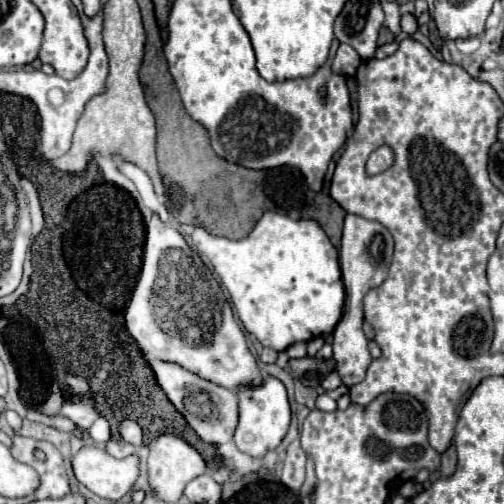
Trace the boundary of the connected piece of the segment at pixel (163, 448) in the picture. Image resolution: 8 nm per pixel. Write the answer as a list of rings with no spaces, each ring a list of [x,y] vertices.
[[[161,435],[157,441],[153,441],[147,463],[149,463],[149,481],[153,493],[165,503],[177,503],[179,497],[183,495],[185,485],[207,471],[207,465],[203,457],[197,453],[197,449],[193,449],[185,439],[177,435]]]

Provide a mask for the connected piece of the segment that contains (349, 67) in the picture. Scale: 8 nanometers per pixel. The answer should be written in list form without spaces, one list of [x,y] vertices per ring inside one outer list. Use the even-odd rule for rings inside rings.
[[[341,43],[337,49],[337,55],[333,59],[333,71],[351,77],[357,71],[359,63],[361,63],[361,57],[357,55],[357,51],[353,47],[349,47],[347,43]]]

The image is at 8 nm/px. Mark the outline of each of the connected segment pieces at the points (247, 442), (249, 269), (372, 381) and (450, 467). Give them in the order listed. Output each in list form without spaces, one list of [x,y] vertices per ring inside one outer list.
[[[265,375],[261,387],[239,387],[237,395],[239,395],[239,425],[233,441],[243,453],[251,457],[263,457],[267,451],[275,449],[281,443],[291,423],[291,409],[285,385],[277,377]]]
[[[267,211],[253,231],[239,241],[209,235],[203,227],[195,227],[191,235],[199,255],[207,257],[231,295],[233,307],[247,333],[255,335],[263,347],[285,351],[297,341],[311,341],[323,333],[331,333],[341,319],[345,307],[345,285],[341,283],[341,265],[335,245],[315,219],[291,219],[275,211]]]
[[[367,375],[361,383],[353,385],[349,389],[349,397],[351,403],[367,407],[373,399],[377,399],[377,375]]]
[[[451,445],[451,447],[441,455],[441,477],[451,477],[455,469],[457,469],[457,453],[455,453],[455,447]]]

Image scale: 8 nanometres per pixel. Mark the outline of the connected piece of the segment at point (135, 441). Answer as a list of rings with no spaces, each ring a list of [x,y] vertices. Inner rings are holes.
[[[130,419],[123,420],[119,425],[119,431],[121,431],[121,437],[127,443],[131,443],[135,447],[141,447],[141,443],[143,443],[143,431],[141,431],[141,427],[137,425],[136,421]]]

